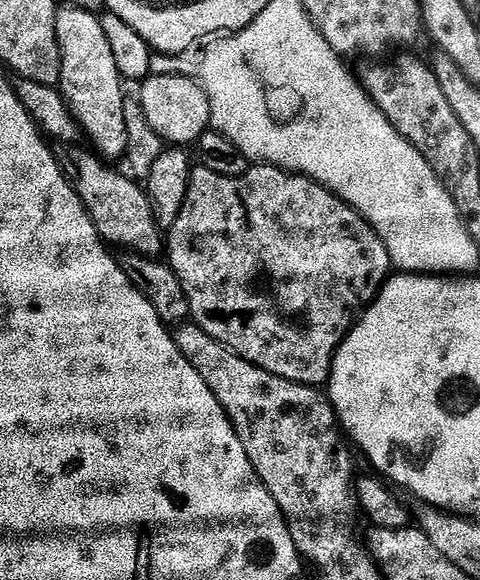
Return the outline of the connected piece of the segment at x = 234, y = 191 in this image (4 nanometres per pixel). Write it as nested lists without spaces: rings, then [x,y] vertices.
[[[263,163],[249,168],[242,179],[224,177],[205,167],[193,168],[183,216],[182,226],[184,225],[185,231],[188,232],[188,241],[170,242],[166,261],[182,283],[191,320],[201,329],[206,330],[215,341],[220,341],[227,349],[231,349],[232,352],[259,369],[270,371],[287,381],[296,381],[299,385],[327,386],[332,375],[332,363],[336,359],[341,343],[344,342],[344,338],[348,336],[348,332],[352,330],[364,310],[376,300],[381,287],[394,269],[392,256],[388,253],[386,243],[376,234],[375,229],[355,209],[344,204],[335,193],[325,189],[312,178]]]

